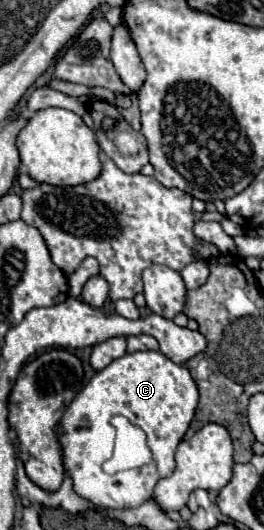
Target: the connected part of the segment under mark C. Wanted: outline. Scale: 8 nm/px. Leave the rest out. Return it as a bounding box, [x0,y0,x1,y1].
[56,352,198,508]

